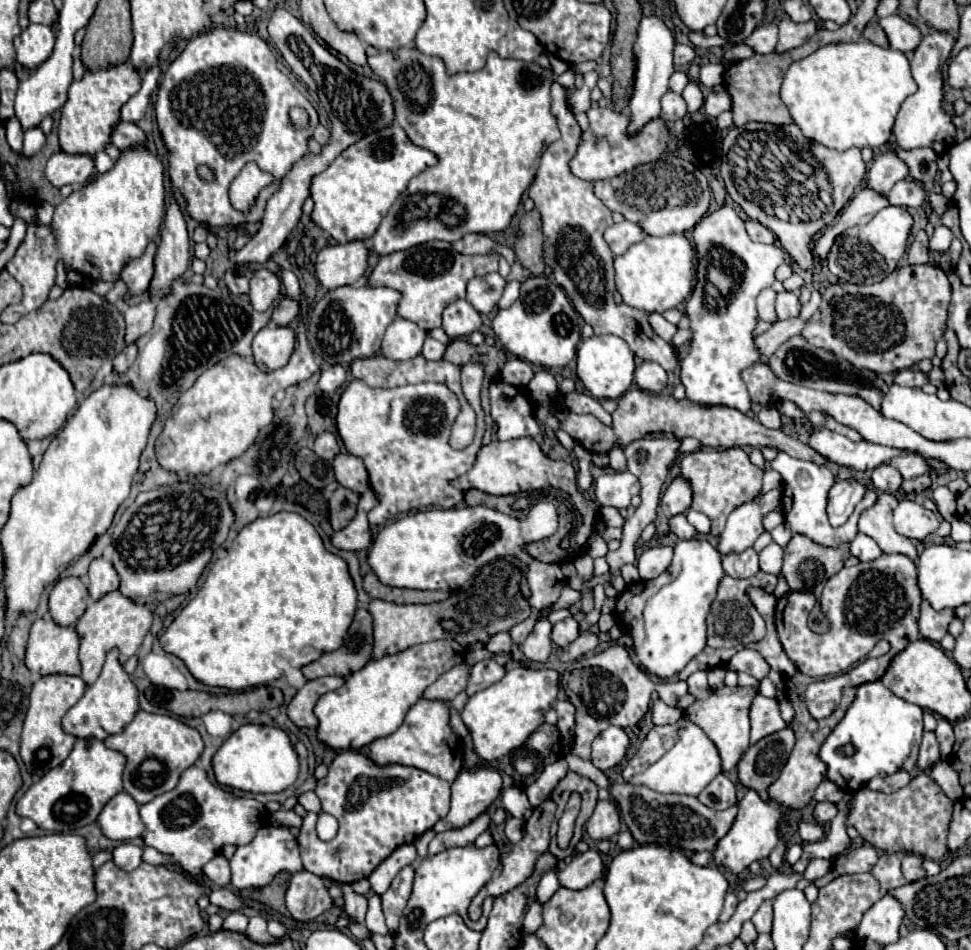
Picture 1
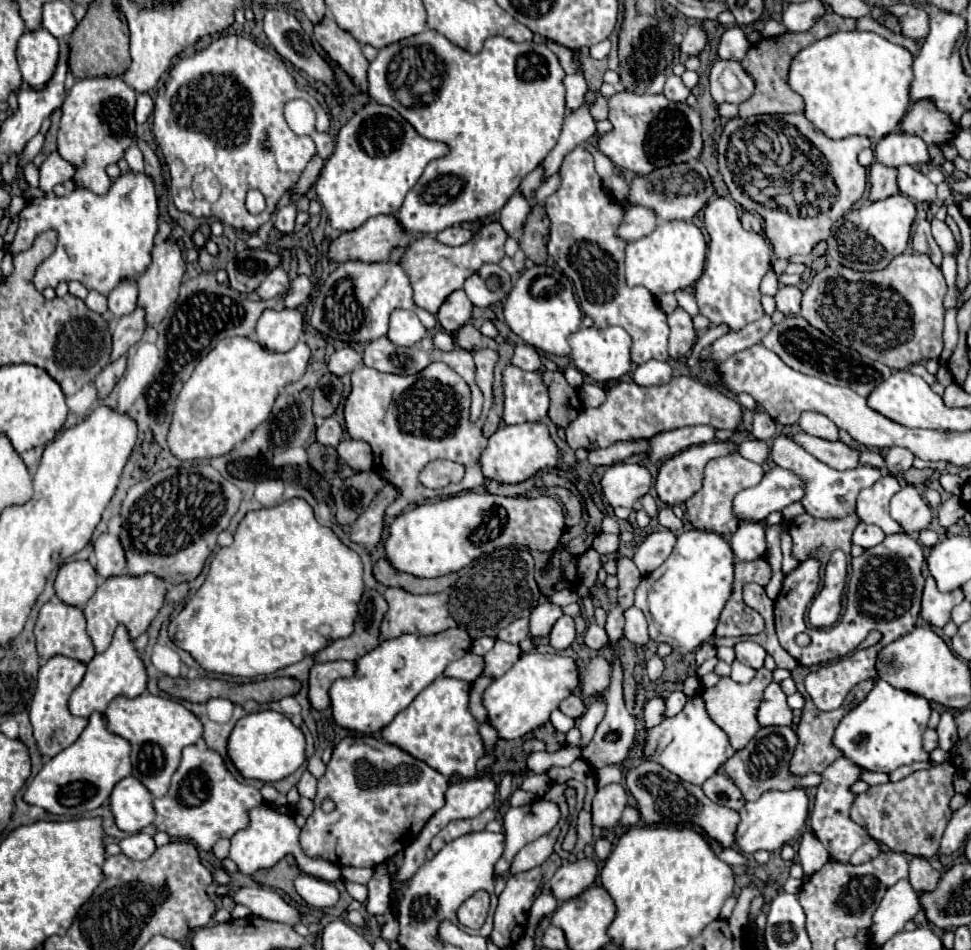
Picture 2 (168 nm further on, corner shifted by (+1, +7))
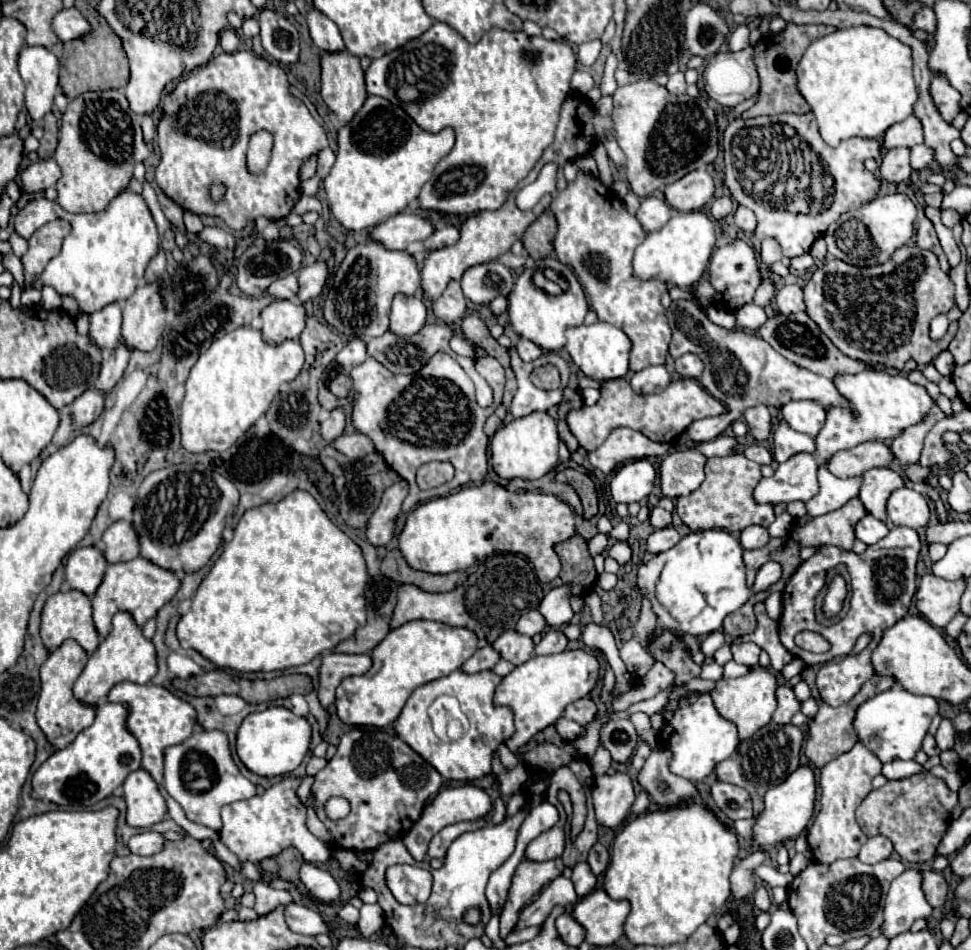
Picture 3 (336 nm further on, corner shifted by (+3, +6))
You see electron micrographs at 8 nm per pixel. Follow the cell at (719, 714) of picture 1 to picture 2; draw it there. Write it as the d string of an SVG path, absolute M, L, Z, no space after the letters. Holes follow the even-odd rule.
M762 667L762 669L756 671L756 677L750 683L742 685L742 683L732 681L730 677L722 677L714 687L704 689L702 697L706 701L706 709L708 709L710 717L712 717L712 721L728 733L730 743L732 743L732 747L736 751L742 749L742 747L746 747L748 741L758 733L760 723L756 721L756 709L760 707L760 697L762 697L764 689L770 683L772 683L772 671L768 671L768 669Z

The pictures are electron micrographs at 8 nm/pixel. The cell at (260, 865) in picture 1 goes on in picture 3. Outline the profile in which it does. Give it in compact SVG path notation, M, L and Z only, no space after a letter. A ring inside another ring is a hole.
M288 776L282 782L268 788L262 796L254 796L246 802L234 802L230 806L224 806L224 826L220 830L220 840L228 846L228 850L234 852L242 862L248 860L254 864L258 864L264 858L274 858L290 846L298 848L306 862L322 864L330 860L332 852L306 828L306 806L296 796L298 784L298 778Z

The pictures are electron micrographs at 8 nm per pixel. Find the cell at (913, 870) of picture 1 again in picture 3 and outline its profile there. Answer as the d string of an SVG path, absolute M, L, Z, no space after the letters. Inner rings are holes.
M922 870L920 874L922 874L922 890L924 890L928 904L934 908L942 906L948 896L948 884L942 878L942 874L938 874L934 870Z

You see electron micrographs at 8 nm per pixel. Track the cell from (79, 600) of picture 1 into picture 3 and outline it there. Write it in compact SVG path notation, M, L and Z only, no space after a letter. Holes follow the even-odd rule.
M76 548L64 566L64 576L72 590L80 590L86 596L94 596L96 588L102 582L106 566L108 562L96 548Z

